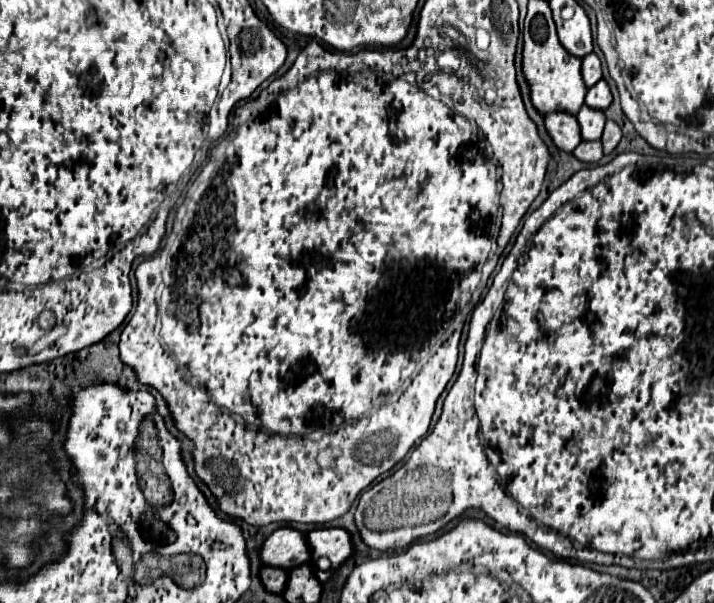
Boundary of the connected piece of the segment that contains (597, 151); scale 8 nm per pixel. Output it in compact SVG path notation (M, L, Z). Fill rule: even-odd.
M585 140L573 150L573 156L583 162L599 162L603 158L603 144L601 140Z

